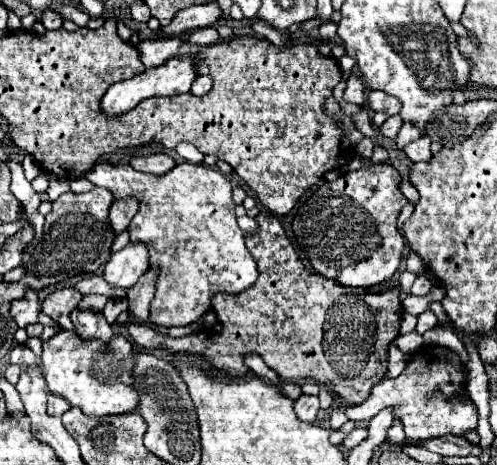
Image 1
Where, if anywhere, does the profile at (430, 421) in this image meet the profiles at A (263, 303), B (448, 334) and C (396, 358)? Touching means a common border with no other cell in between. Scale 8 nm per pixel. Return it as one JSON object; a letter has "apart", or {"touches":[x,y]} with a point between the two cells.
{"A":{"touches":[371,389]},"B":{"touches":[449,348]},"C":{"touches":[401,371]}}

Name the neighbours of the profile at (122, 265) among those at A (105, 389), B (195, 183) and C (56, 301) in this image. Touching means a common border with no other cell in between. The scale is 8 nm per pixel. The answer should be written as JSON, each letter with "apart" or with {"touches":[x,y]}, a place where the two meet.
{"A":"apart","B":{"touches":[146,249]},"C":"apart"}

